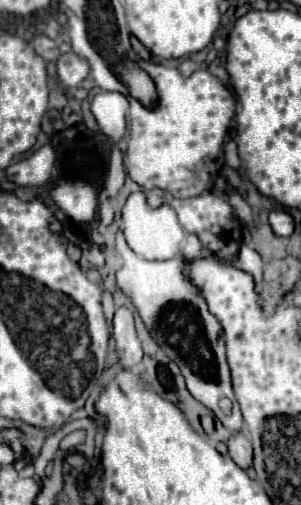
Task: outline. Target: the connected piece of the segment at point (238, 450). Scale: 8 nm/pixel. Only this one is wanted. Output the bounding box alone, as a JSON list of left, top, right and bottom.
[226,431,252,469]

